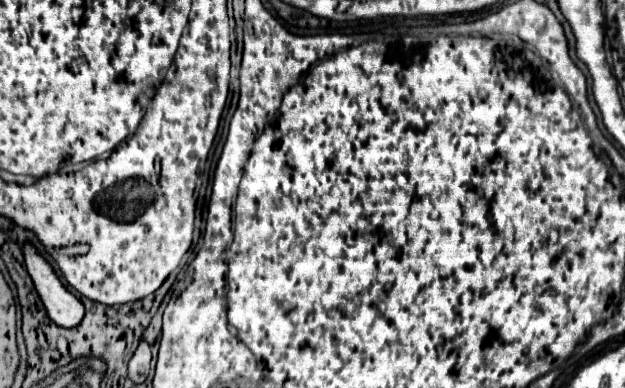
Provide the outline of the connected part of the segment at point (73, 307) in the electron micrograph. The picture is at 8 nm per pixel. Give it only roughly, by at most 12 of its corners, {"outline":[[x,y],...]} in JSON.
{"outline":[[34,244],[22,246],[48,318],[80,324],[84,304]]}

